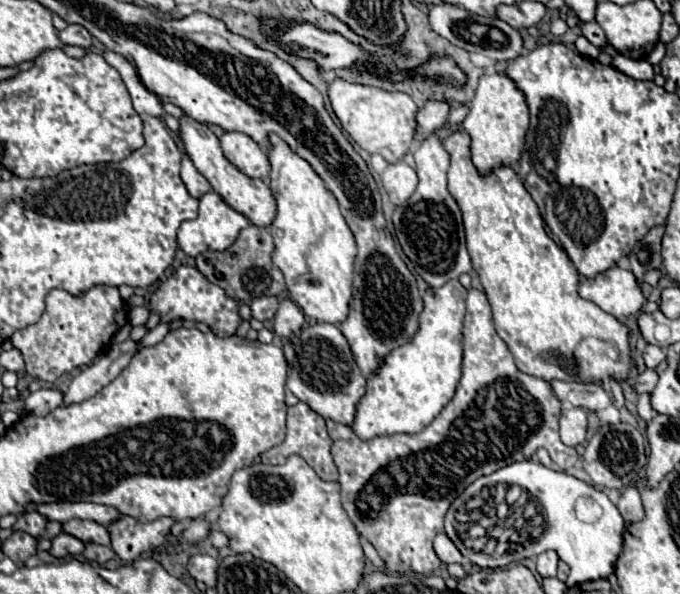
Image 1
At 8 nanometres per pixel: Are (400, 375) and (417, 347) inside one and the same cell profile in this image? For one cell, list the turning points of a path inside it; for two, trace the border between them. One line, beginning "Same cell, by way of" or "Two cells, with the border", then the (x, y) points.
Same cell, by way of (410, 361)

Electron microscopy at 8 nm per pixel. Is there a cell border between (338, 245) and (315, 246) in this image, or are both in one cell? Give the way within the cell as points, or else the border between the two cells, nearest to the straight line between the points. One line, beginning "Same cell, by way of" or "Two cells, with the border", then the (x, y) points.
Same cell, by way of (327, 248)

